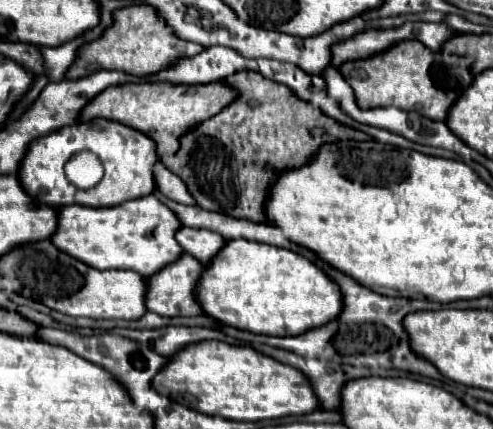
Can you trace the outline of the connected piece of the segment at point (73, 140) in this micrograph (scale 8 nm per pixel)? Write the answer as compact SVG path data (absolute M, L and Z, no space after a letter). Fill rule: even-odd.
M111 120L79 122L79 124L65 126L59 132L53 132L35 140L21 162L19 180L23 180L21 182L23 188L33 198L39 198L39 202L47 206L61 208L69 204L83 204L83 206L109 208L109 206L119 206L127 200L153 194L157 190L155 180L153 180L153 166L157 162L159 162L159 156L157 156L155 140L151 140L143 132L129 128L125 124L119 124L119 122L111 122ZM81 150L95 152L105 166L103 180L91 190L79 190L71 186L63 172L65 162Z

